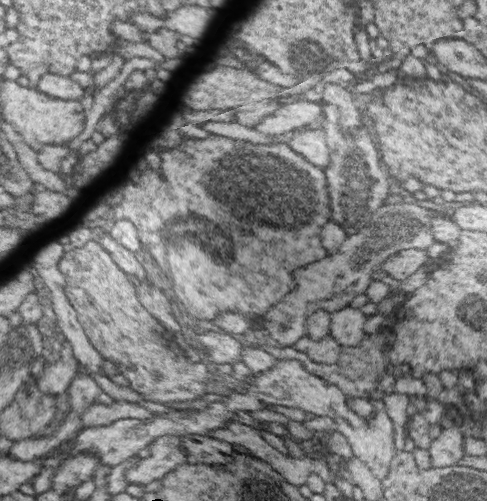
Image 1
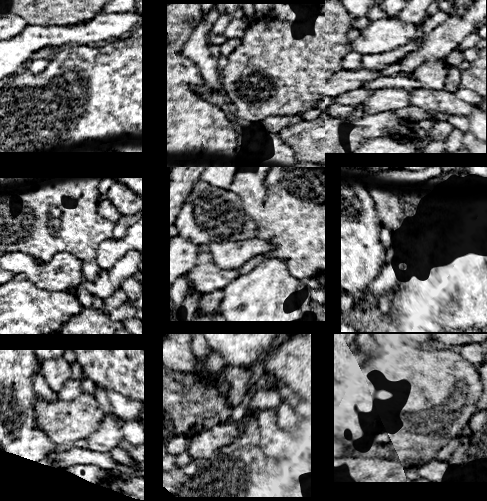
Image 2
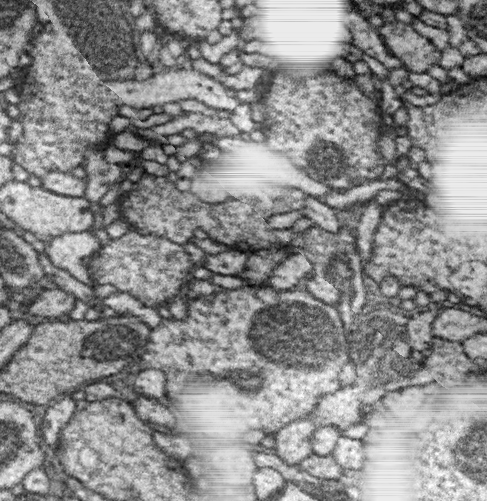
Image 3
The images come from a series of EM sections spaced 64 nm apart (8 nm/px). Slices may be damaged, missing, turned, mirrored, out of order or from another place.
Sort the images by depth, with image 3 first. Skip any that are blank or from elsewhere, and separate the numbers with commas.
3, 1, 2

